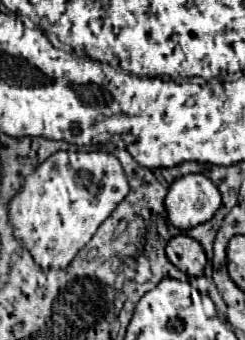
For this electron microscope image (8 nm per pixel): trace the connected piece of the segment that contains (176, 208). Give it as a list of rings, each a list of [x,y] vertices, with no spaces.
[[[201,173],[185,175],[173,181],[165,197],[167,219],[183,231],[209,221],[219,207],[219,189]]]

